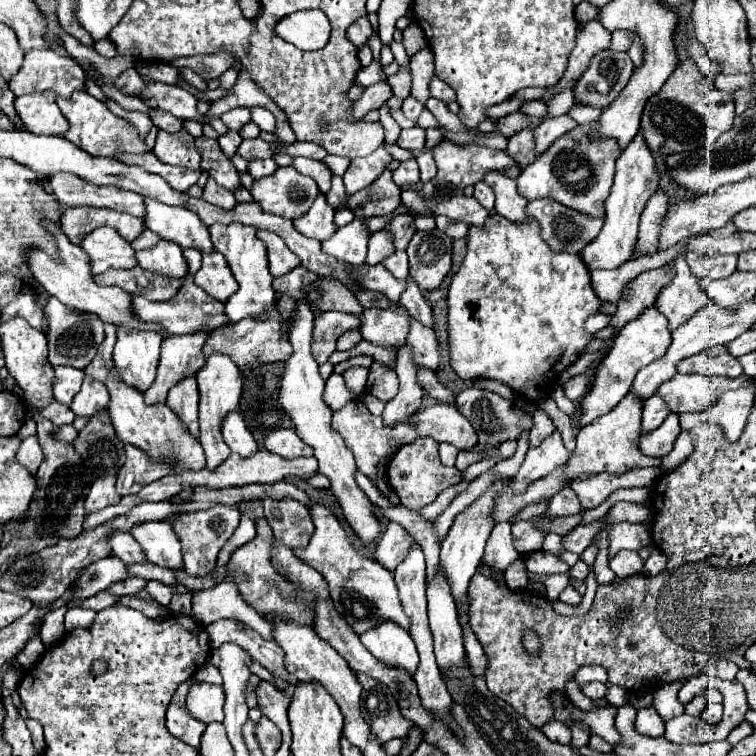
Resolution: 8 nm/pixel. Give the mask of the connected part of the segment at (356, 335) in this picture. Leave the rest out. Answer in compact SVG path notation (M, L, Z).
M360 330L344 332L344 334L338 338L338 342L336 342L336 350L350 350L350 348L354 348L360 340L362 340Z

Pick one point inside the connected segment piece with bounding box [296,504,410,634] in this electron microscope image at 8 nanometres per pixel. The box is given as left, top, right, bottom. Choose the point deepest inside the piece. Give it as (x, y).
(364, 593)

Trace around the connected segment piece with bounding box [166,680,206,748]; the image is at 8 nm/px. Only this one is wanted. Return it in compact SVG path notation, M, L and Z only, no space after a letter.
M186 680L176 688L172 702L168 706L168 714L166 714L166 728L178 740L198 748L200 736L204 734L206 724L202 724L202 720L194 720L194 716L190 716L190 712L186 712L184 702L186 702L186 694L190 692L192 684L194 684L194 680Z

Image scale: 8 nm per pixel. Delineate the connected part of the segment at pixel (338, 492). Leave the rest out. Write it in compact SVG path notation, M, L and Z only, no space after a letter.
M300 300L296 304L290 330L288 330L288 342L292 346L290 358L284 362L284 374L282 374L282 386L280 386L280 404L290 412L292 422L296 426L298 436L314 448L314 456L320 464L318 472L324 474L330 480L330 490L338 498L346 520L350 522L352 530L360 536L362 542L370 542L380 532L380 522L374 516L374 506L368 500L368 496L358 488L354 482L356 472L356 460L354 454L346 448L342 436L330 426L332 410L324 402L324 380L318 374L318 362L312 356L312 330L314 330L314 316L312 306L306 300Z

